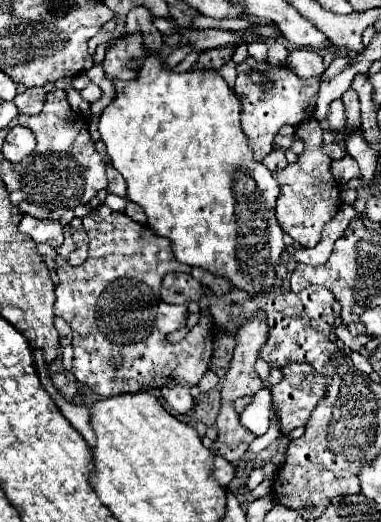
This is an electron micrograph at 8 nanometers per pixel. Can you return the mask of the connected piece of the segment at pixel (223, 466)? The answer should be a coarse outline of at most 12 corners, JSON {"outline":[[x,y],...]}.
{"outline":[[215,456],[213,478],[227,486],[233,478],[233,464]]}

